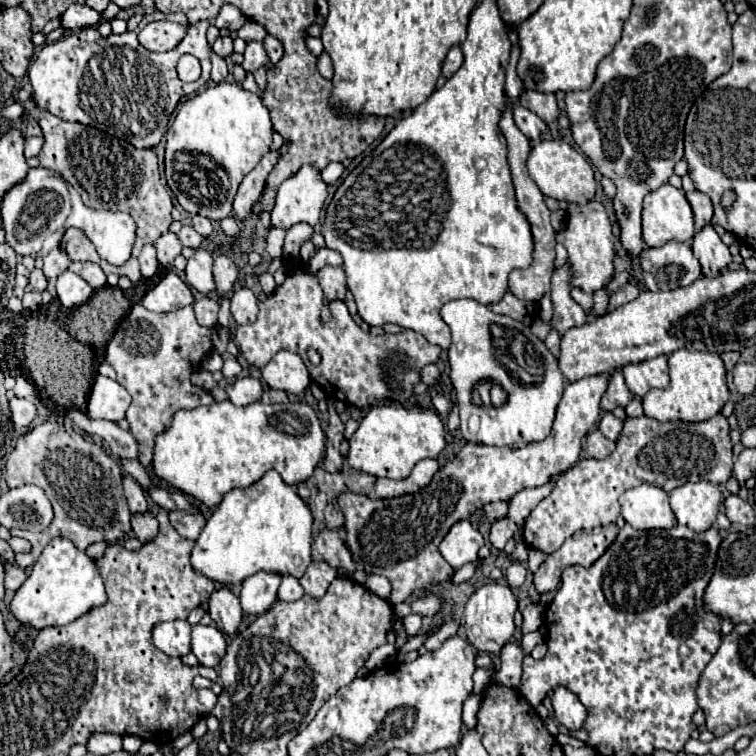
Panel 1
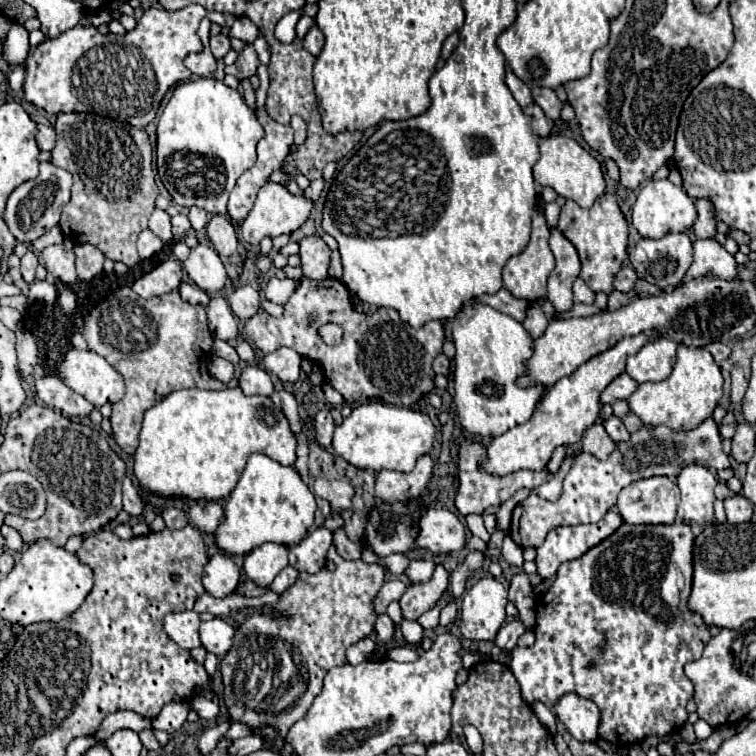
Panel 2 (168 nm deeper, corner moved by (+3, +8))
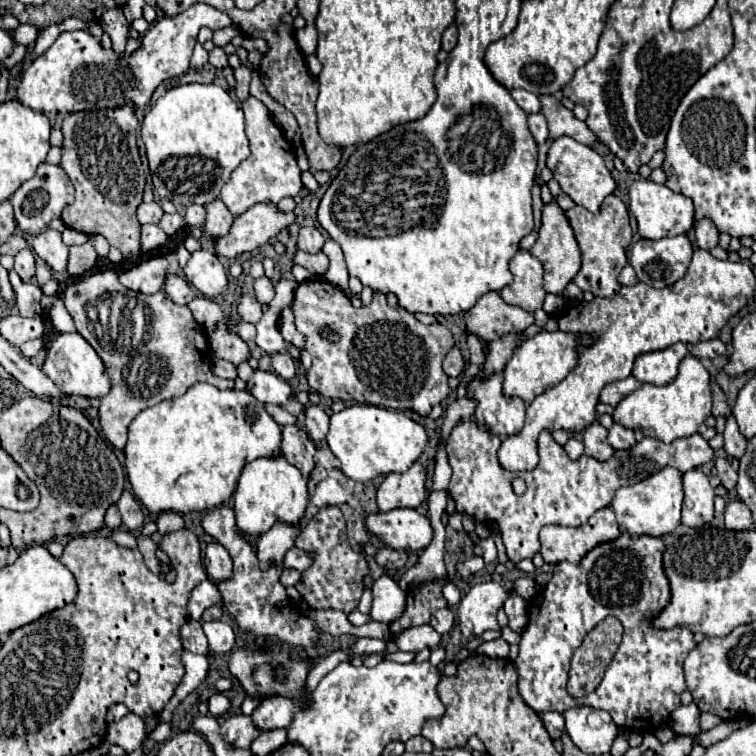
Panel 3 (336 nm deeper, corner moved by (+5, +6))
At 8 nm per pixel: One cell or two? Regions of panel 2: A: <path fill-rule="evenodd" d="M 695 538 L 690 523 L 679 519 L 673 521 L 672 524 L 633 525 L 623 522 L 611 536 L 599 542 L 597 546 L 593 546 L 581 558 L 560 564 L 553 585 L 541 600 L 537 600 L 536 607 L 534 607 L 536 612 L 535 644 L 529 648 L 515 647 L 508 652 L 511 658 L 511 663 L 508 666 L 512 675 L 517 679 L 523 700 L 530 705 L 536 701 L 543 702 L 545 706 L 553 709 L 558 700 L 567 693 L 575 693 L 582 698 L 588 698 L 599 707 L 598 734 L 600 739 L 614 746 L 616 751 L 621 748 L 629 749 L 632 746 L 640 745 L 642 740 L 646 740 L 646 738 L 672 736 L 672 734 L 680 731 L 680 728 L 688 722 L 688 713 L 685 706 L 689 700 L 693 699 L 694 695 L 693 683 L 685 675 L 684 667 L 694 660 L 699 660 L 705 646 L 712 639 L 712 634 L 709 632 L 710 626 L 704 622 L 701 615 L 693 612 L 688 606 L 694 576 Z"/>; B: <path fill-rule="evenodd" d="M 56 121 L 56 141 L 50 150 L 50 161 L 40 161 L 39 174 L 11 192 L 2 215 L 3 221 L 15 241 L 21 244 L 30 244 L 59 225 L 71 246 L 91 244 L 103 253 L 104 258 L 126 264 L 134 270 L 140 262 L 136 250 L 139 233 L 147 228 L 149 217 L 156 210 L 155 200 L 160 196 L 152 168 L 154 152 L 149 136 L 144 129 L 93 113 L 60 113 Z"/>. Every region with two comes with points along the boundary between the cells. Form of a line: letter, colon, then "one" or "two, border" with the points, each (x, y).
A: one
B: two, border (50, 160), (54, 165), (62, 167), (72, 179), (69, 199), (61, 207), (58, 224)

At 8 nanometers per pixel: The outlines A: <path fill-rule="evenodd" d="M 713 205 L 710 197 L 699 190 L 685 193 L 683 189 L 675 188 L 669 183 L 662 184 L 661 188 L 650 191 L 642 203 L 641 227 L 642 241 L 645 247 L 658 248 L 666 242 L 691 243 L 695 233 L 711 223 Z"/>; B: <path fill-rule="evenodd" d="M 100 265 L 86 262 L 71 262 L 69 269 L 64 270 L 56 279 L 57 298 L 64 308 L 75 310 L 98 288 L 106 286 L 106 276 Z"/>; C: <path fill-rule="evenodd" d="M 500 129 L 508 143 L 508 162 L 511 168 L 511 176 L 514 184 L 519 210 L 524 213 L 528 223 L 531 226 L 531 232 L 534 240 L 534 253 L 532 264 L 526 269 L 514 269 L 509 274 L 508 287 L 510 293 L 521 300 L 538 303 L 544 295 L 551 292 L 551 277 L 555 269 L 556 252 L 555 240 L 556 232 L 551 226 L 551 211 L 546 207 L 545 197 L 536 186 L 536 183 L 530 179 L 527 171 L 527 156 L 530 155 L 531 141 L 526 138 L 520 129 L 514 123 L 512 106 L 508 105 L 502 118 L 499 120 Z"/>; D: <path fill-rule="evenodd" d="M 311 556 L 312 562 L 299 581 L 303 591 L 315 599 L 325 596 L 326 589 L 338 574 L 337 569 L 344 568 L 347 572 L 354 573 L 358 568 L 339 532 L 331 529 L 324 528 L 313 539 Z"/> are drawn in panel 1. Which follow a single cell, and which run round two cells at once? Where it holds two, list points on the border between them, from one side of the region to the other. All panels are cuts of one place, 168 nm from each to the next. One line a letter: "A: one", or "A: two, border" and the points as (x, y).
A: two, border (685, 193), (684, 195), (692, 210), (695, 232)
B: two, border (68, 269), (77, 273), (94, 291)
C: one
D: two, border (313, 559), (323, 559), (336, 569)

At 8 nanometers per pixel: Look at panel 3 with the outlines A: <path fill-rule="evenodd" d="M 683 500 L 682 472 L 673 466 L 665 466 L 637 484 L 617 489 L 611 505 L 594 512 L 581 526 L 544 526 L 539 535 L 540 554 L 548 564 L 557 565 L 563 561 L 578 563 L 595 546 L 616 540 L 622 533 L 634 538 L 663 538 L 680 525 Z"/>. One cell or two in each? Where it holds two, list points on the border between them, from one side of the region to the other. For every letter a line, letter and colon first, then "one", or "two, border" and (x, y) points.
A: two, border (611, 506), (618, 529), (622, 532)

